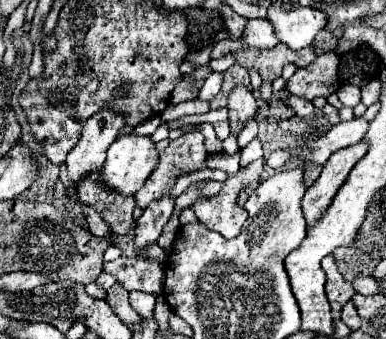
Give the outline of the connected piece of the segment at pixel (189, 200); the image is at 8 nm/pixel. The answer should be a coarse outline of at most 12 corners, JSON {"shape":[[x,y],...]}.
{"shape":[[190,185],[176,200],[173,213],[202,198],[196,187]]}

